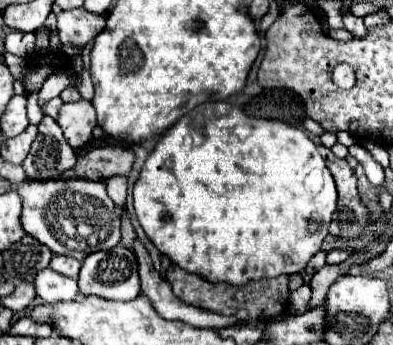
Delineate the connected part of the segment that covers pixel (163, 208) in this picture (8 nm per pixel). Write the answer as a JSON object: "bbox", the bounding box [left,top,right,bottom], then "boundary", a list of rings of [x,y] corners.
{"bbox":[133,102,337,286],"boundary":[[[205,102],[193,108],[189,114],[185,114],[157,142],[155,150],[149,154],[147,162],[143,164],[139,180],[133,186],[133,198],[135,198],[135,214],[137,214],[139,224],[161,254],[169,256],[171,262],[175,262],[179,268],[199,274],[213,284],[227,282],[233,286],[241,286],[241,284],[247,284],[249,280],[261,280],[261,278],[271,278],[279,274],[295,274],[295,272],[305,270],[309,260],[321,250],[321,244],[327,236],[331,214],[337,206],[337,188],[335,188],[335,180],[329,168],[325,166],[325,160],[321,158],[315,142],[309,138],[305,130],[289,126],[279,120],[251,118],[241,108],[231,106],[227,102]]]}

